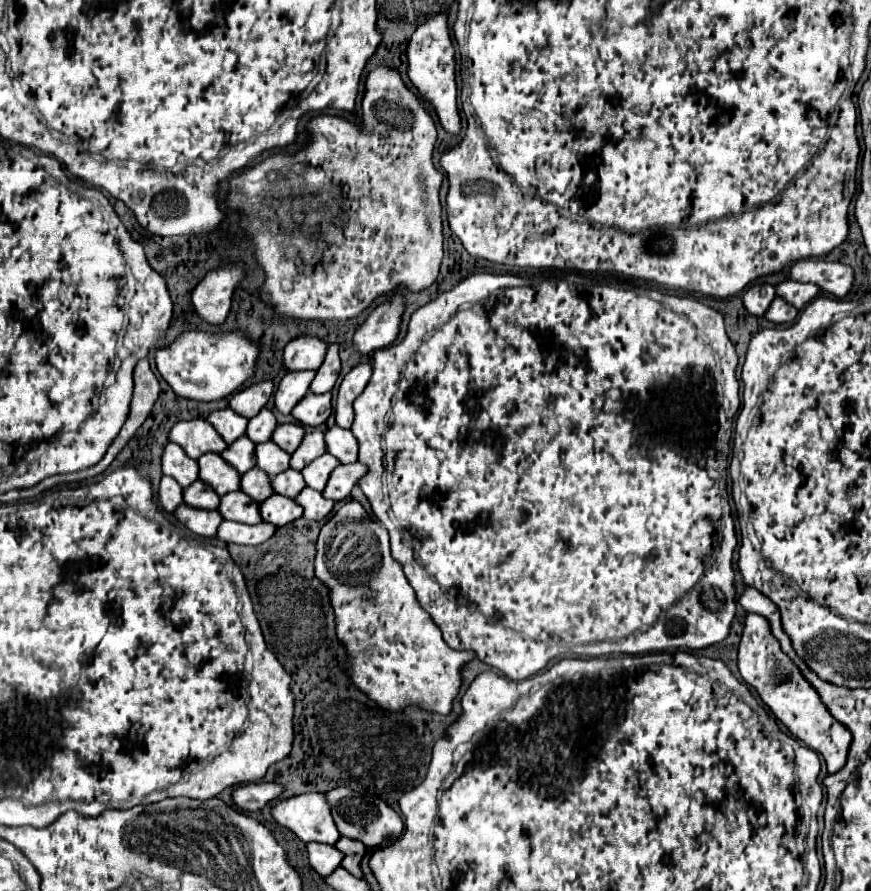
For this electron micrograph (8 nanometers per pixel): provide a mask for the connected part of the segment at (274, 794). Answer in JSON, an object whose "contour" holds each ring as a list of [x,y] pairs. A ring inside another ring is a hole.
{"contour":[[[254,782],[254,784],[244,784],[234,788],[234,802],[240,810],[246,812],[258,812],[262,810],[268,802],[276,800],[284,792],[284,786],[272,784],[272,782]]]}

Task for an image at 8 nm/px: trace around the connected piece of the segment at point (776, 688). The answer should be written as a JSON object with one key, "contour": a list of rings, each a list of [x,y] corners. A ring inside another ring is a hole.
{"contour":[[[748,614],[746,628],[738,646],[738,668],[748,686],[752,686],[762,702],[774,712],[774,716],[788,728],[788,732],[802,740],[808,748],[822,754],[830,774],[838,772],[848,760],[848,748],[852,742],[850,730],[830,716],[826,704],[814,690],[814,686],[802,676],[800,668],[782,652],[780,642],[770,632],[770,622],[764,616]]]}

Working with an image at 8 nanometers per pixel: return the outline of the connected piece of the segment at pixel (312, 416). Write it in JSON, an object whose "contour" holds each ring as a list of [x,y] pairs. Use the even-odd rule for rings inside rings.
{"contour":[[[308,392],[294,408],[292,416],[304,426],[320,426],[332,414],[332,394],[314,394]]]}

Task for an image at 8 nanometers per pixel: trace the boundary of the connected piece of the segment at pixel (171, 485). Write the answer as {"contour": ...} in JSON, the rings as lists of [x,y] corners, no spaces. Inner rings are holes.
{"contour":[[[164,476],[160,482],[160,504],[166,512],[174,512],[180,504],[184,504],[184,488],[170,476]]]}

